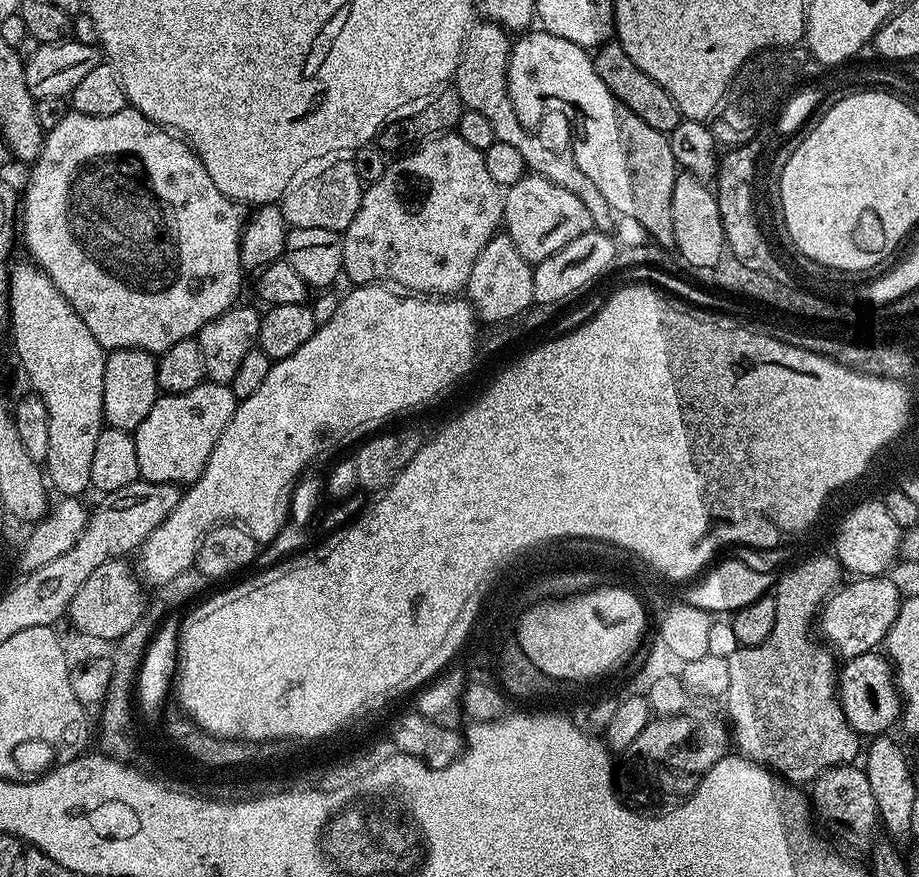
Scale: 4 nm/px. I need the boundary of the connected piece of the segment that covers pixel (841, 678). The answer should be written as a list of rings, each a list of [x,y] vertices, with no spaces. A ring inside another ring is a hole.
[[[879,651],[858,654],[843,661],[838,672],[838,695],[846,714],[846,722],[864,738],[875,738],[891,733],[902,716],[900,689],[896,686],[894,669]]]

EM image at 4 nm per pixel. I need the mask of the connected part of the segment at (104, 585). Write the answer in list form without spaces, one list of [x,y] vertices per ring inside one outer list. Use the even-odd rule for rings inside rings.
[[[124,558],[106,561],[98,566],[98,570],[94,570],[94,574],[90,574],[90,578],[86,578],[86,582],[82,582],[78,594],[74,594],[68,607],[67,619],[72,620],[73,626],[82,635],[115,642],[142,618],[146,599],[144,600],[144,592],[140,589],[141,581],[133,565],[131,568],[128,562]]]

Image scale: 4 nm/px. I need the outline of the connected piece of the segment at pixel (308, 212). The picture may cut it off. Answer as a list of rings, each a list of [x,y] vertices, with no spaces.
[[[331,152],[310,158],[298,166],[278,203],[286,222],[292,228],[313,228],[343,234],[350,222],[354,222],[354,214],[358,214],[364,190],[365,185],[355,170],[354,160],[347,155]]]

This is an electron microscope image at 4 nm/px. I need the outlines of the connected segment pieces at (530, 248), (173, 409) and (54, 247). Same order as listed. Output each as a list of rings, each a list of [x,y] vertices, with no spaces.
[[[526,174],[517,184],[507,185],[503,197],[503,231],[514,242],[518,254],[533,266],[550,258],[550,254],[558,254],[558,250],[574,242],[574,238],[593,231],[590,210],[586,210],[578,194],[562,190],[562,186],[550,182],[545,176]]]
[[[205,382],[194,390],[157,395],[150,414],[135,430],[140,479],[159,484],[192,484],[202,474],[222,430],[234,418],[236,395],[227,384]]]
[[[126,107],[118,110],[118,114],[109,114],[106,118],[94,118],[90,114],[78,114],[65,111],[62,122],[58,126],[47,129],[44,145],[38,158],[31,161],[32,173],[28,176],[28,185],[22,188],[22,232],[24,228],[24,244],[28,247],[31,263],[41,268],[50,278],[56,289],[70,302],[70,306],[86,322],[86,330],[94,334],[94,338],[106,350],[117,348],[140,348],[144,352],[159,354],[170,350],[174,342],[182,342],[195,337],[218,314],[233,307],[240,296],[240,234],[246,223],[245,213],[239,203],[223,196],[214,186],[210,174],[202,166],[199,156],[191,145],[169,129],[155,124],[146,118],[137,108]]]

